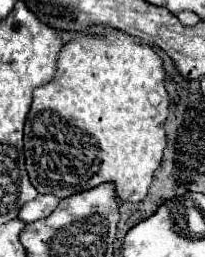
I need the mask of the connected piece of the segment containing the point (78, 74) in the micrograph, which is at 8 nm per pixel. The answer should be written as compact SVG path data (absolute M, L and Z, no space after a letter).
M106 26L104 34L82 34L70 40L60 52L54 78L34 90L34 102L26 118L24 154L32 186L40 194L68 198L104 182L114 182L120 200L144 200L166 148L164 122L170 114L170 94L164 88L164 78L164 64L156 48L136 42L122 30Z

